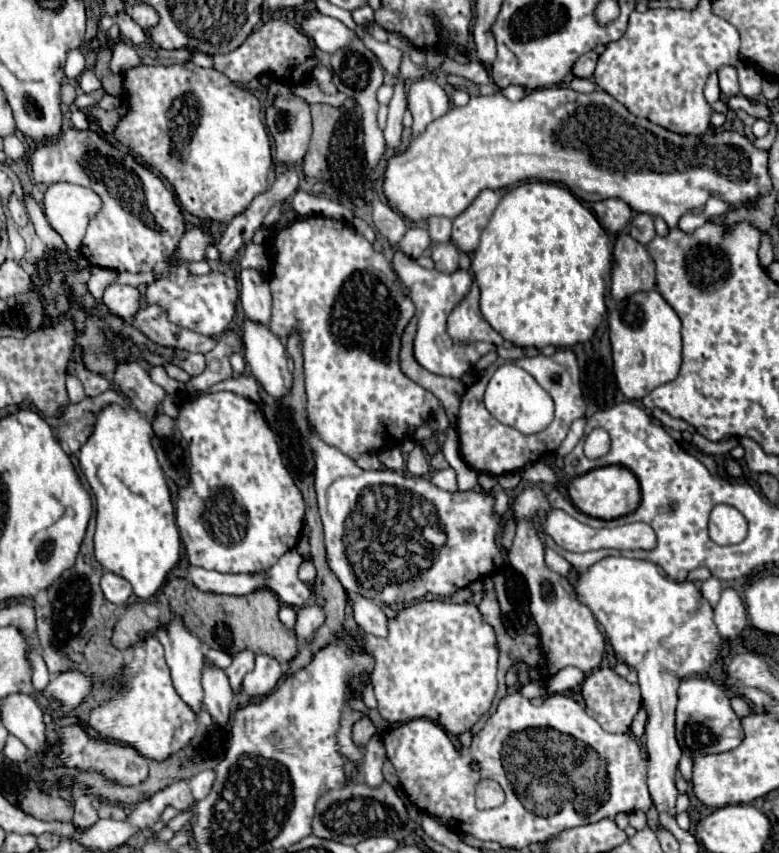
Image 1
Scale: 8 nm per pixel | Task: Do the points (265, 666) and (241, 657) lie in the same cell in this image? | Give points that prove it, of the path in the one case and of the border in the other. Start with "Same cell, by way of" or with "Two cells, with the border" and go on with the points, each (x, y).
Two cells, with the border (241, 689), (244, 676), (246, 676), (248, 672), (252, 672), (252, 670), (254, 669), (255, 655)

